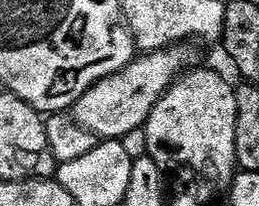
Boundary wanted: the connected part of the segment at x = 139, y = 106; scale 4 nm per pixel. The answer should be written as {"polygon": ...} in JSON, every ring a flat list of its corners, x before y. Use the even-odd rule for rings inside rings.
{"polygon":[[175,48,140,55,131,65,93,85,70,109,69,116,100,139,126,139,127,134,144,127,158,100,184,71,186,60,183,50]]}

